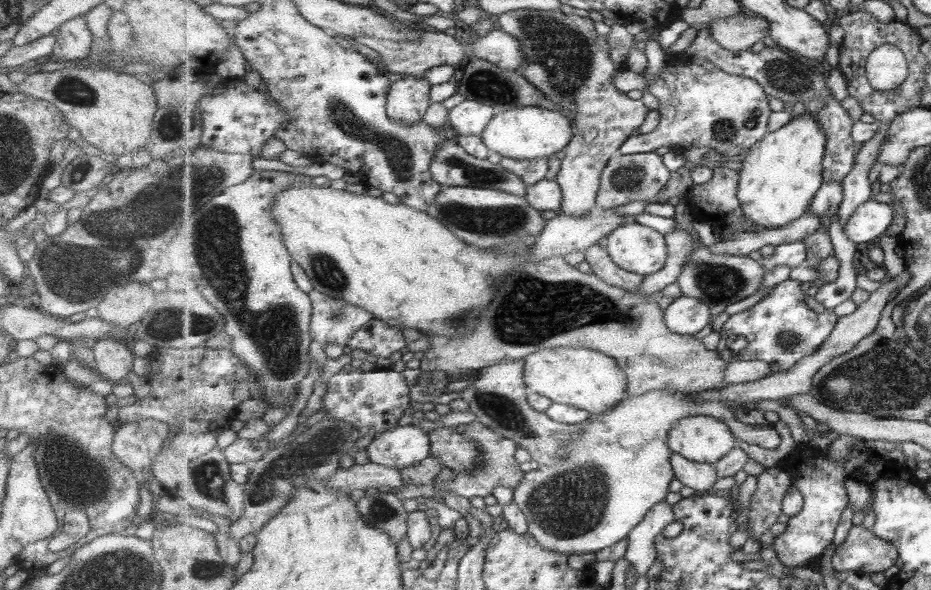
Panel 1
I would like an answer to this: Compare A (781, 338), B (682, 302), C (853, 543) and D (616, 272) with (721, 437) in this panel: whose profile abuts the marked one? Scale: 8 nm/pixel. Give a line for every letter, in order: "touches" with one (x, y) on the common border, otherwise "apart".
A: apart
B: apart
C: apart
D: apart

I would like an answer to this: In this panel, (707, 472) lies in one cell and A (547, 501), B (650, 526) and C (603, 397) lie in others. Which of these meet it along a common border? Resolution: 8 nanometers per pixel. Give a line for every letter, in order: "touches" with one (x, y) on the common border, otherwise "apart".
A: touches (673, 465)
B: apart
C: apart

